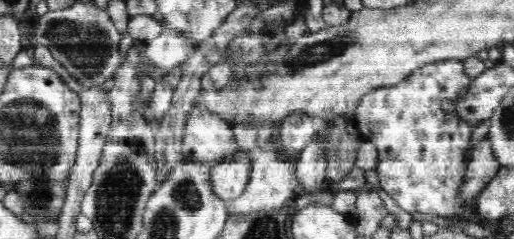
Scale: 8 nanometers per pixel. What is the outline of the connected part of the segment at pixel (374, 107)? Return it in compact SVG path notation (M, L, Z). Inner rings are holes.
M447 59L445 61L436 61L435 63L429 63L423 65L423 67L414 69L413 72L410 73L409 76L407 76L407 79L404 79L402 82L399 82L398 84L392 85L392 86L383 86L374 90L371 90L369 93L366 93L365 96L362 97L361 100L359 100L359 105L357 108L355 108L354 111L354 117L353 117L353 122L356 124L357 127L357 134L359 135L359 139L361 142L369 142L371 143L376 149L377 152L379 152L379 163L377 163L377 167L375 167L375 171L377 172L377 175L379 176L379 182L380 182L380 187L385 190L393 199L395 199L395 203L403 210L406 211L407 213L413 215L415 218L426 218L427 215L433 214L435 216L439 216L442 218L449 218L449 217L465 217L466 213L469 213L471 215L472 213L472 206L470 208L466 208L466 203L463 198L461 198L460 188L461 185L464 183L465 177L466 177L466 172L467 172L467 165L470 163L470 159L467 159L466 153L468 151L469 145L471 145L471 135L473 135L473 129L475 129L475 126L468 124L467 122L464 122L463 120L459 119L459 116L457 116L457 112L455 112L456 104L457 104L457 99L459 99L459 95L464 93L464 90L467 89L467 87L471 85L471 78L465 73L465 68L463 67L463 62L462 60L455 60L455 59ZM445 99L449 99L449 101L453 101L455 104L455 108L451 111L446 111L443 109L443 101Z

